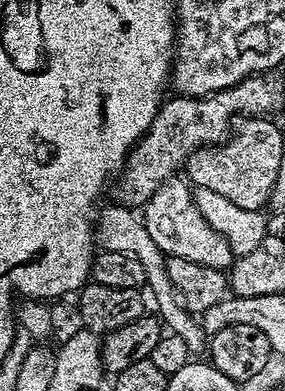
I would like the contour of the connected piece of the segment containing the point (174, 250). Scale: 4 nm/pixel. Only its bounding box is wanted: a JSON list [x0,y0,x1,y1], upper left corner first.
[142,175,234,270]

